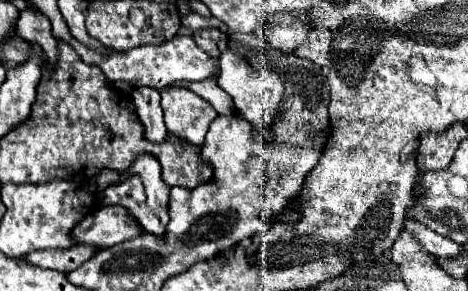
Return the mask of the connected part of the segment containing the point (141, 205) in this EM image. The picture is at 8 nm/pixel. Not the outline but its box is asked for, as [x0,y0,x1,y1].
[100,153,170,235]

